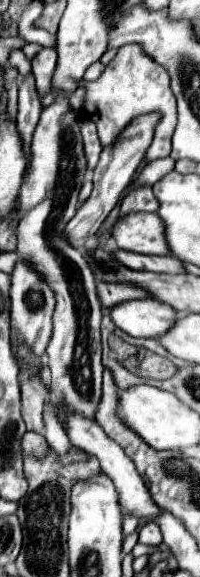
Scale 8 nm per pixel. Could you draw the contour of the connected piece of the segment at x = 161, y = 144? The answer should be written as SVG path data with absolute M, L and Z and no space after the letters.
M123 45L113 61L107 65L105 73L89 83L85 79L79 81L79 87L85 89L83 99L83 111L91 117L95 117L97 133L103 147L109 147L117 141L121 131L139 115L143 113L159 113L161 119L155 127L155 135L151 141L151 147L145 153L145 161L155 161L161 157L169 157L171 151L171 133L177 125L177 109L175 109L175 95L171 91L171 79L167 75L167 69L159 65L157 61L151 61L139 45Z

